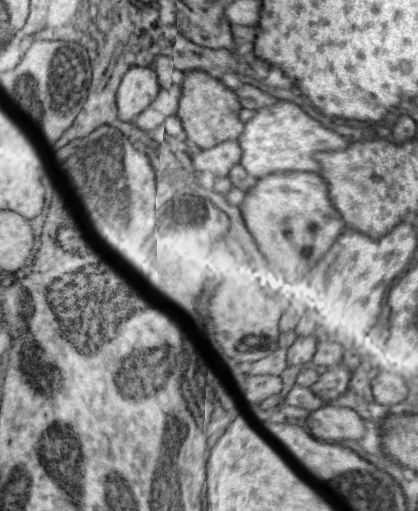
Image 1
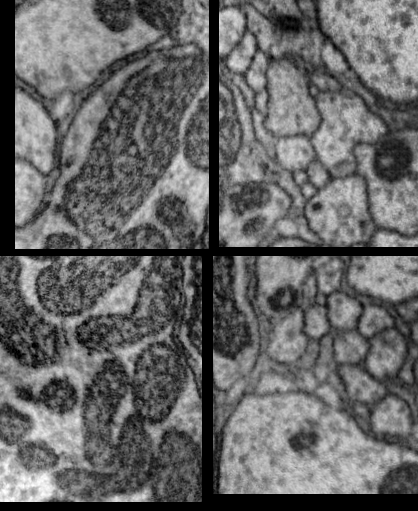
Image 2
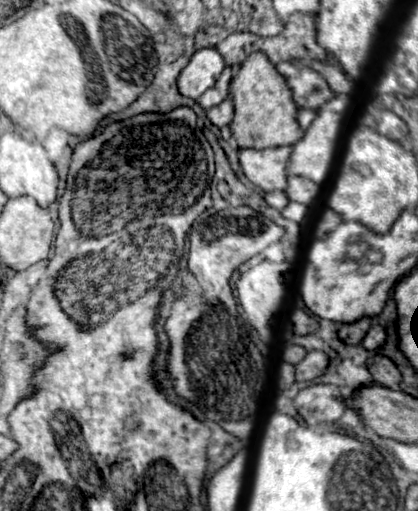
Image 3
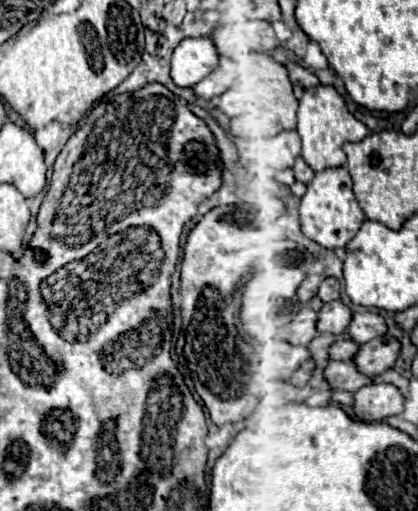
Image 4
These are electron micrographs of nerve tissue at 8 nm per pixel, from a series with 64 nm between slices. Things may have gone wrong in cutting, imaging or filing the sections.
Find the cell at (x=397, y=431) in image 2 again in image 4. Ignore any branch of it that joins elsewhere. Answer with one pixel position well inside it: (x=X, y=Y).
(x=375, y=403)

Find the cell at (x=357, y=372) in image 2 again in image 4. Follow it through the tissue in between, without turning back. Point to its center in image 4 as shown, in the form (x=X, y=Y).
(x=343, y=375)

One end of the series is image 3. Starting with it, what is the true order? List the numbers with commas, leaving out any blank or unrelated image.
3, 1, 4, 2

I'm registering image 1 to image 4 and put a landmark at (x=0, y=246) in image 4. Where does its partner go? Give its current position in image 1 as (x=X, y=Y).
(x=3, y=259)

